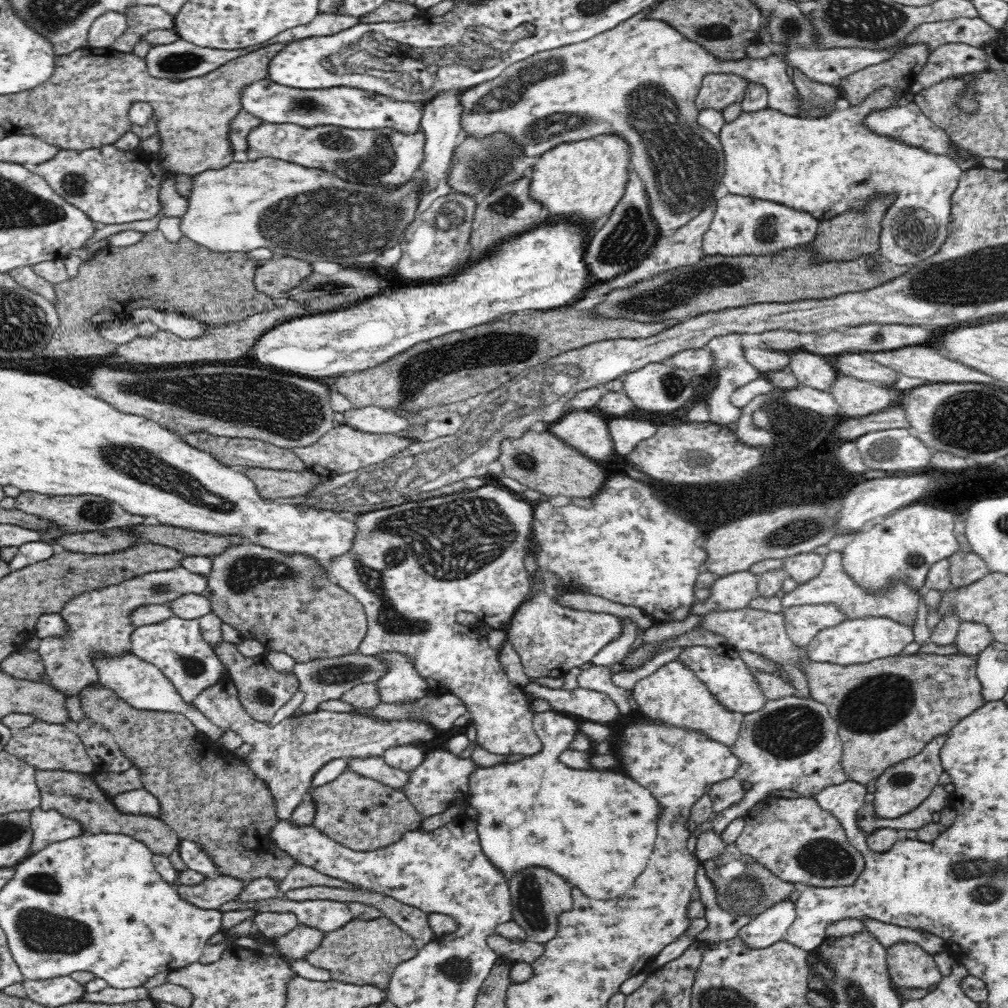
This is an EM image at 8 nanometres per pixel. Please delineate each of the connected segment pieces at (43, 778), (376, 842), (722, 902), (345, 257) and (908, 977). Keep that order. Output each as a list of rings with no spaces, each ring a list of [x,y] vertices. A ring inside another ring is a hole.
[[[36,769],[35,779],[41,794],[41,809],[57,810],[66,818],[78,821],[84,833],[132,835],[143,842],[153,854],[166,857],[178,848],[180,838],[177,831],[156,815],[122,813],[92,775],[65,770]]]
[[[352,770],[344,771],[336,780],[332,780],[324,786],[316,787],[312,797],[316,799],[316,818],[314,818],[312,826],[324,832],[332,840],[360,852],[378,850],[402,840],[402,836],[406,832],[419,830],[424,819],[404,791],[392,788]]]
[[[736,843],[726,845],[724,852],[711,858],[701,861],[706,876],[713,882],[717,890],[717,902],[719,907],[730,914],[748,915],[752,919],[760,916],[768,908],[789,900],[794,894],[796,886],[793,882],[780,879],[776,873],[772,873],[756,858],[742,854]]]
[[[263,121],[255,126],[247,137],[248,148],[241,158],[232,162],[230,166],[218,170],[206,170],[202,174],[194,175],[194,188],[192,194],[186,198],[189,209],[182,217],[182,234],[200,245],[216,252],[235,253],[250,252],[256,248],[270,248],[273,252],[284,257],[298,258],[313,262],[336,262],[341,267],[355,267],[356,270],[380,270],[380,255],[388,247],[402,246],[406,228],[416,218],[416,208],[422,202],[422,190],[426,179],[418,174],[421,162],[424,161],[424,148],[426,136],[421,129],[414,134],[398,131],[390,126],[373,129],[351,129],[336,125],[302,126],[292,122],[272,123]]]
[[[898,943],[888,950],[888,967],[893,988],[922,988],[938,985],[943,980],[942,972],[936,965],[934,956],[926,953],[914,943]]]

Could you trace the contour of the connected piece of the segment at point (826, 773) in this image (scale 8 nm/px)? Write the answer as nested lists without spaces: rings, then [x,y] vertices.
[[[796,696],[776,701],[768,699],[762,710],[746,714],[740,736],[729,749],[740,761],[735,776],[752,786],[737,803],[717,814],[712,829],[719,835],[732,821],[743,818],[760,801],[767,799],[770,792],[791,790],[810,798],[828,786],[848,781],[838,732],[838,723],[830,716],[828,707],[814,699]]]

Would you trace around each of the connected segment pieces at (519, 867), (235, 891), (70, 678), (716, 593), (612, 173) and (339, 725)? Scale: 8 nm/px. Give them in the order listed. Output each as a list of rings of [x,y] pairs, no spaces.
[[[550,709],[535,713],[534,731],[540,738],[540,741],[542,741],[542,750],[539,753],[524,758],[524,760],[518,760],[518,762],[494,764],[494,766],[476,765],[476,768],[468,775],[470,789],[467,799],[477,812],[475,820],[477,820],[477,832],[481,849],[489,858],[489,861],[501,872],[501,876],[507,881],[512,880],[516,874],[520,874],[522,870],[528,870],[528,868],[547,868],[550,872],[561,876],[570,885],[570,888],[581,890],[581,893],[588,898],[594,900],[612,900],[626,895],[630,888],[632,888],[632,884],[638,880],[638,876],[648,866],[650,856],[655,847],[658,822],[660,822],[660,818],[664,814],[664,807],[662,807],[662,803],[658,802],[656,795],[652,794],[652,791],[644,788],[644,786],[640,785],[634,779],[624,776],[623,773],[594,768],[578,770],[564,765],[564,762],[560,761],[560,754],[569,748],[569,744],[576,736],[578,729],[578,724],[574,720],[566,717],[566,714],[560,713],[557,710]]]
[[[216,874],[202,884],[186,886],[177,884],[178,893],[184,900],[206,910],[218,909],[222,904],[235,900],[245,883],[230,876]]]
[[[180,566],[172,570],[148,572],[122,584],[92,590],[70,600],[60,610],[60,614],[71,626],[68,638],[50,636],[40,640],[38,646],[42,661],[46,664],[47,682],[67,696],[76,695],[86,685],[98,680],[95,666],[89,660],[94,651],[116,656],[122,651],[131,650],[129,638],[136,628],[130,621],[129,612],[133,608],[148,603],[166,604],[188,593],[205,594],[207,586],[208,575],[194,573]]]
[[[740,571],[728,574],[718,578],[711,588],[711,597],[707,601],[694,602],[691,606],[691,614],[704,616],[707,610],[726,609],[734,610],[748,607],[748,604],[754,600],[758,590],[758,575],[752,571]]]
[[[618,134],[562,142],[543,152],[532,167],[530,195],[548,207],[552,219],[570,217],[586,225],[598,225],[622,200],[630,182],[630,162],[632,146]]]
[[[227,672],[213,685],[200,691],[192,704],[222,730],[233,730],[243,738],[243,742],[255,746],[249,752],[246,762],[260,779],[268,783],[268,789],[274,793],[280,820],[292,818],[296,807],[300,806],[304,797],[314,788],[312,784],[314,774],[332,760],[380,758],[388,748],[430,742],[439,733],[432,723],[424,721],[420,716],[377,720],[368,715],[322,709],[308,716],[292,715],[272,728],[268,722],[258,722],[248,714],[238,698],[238,687]]]

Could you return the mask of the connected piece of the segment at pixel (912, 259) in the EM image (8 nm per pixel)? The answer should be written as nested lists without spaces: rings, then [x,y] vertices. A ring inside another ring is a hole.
[[[882,88],[870,94],[864,104],[838,108],[820,117],[790,116],[768,106],[754,111],[743,110],[736,119],[725,122],[718,134],[725,156],[722,182],[730,194],[768,199],[810,213],[819,221],[834,218],[850,207],[861,209],[870,195],[896,193],[898,200],[888,208],[882,220],[878,252],[897,265],[914,265],[933,255],[946,240],[951,221],[952,194],[958,188],[963,171],[948,156],[936,156],[886,137],[878,137],[861,123],[864,115],[871,110],[885,109],[902,102],[895,98],[893,90]]]

